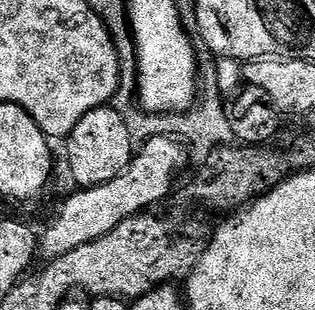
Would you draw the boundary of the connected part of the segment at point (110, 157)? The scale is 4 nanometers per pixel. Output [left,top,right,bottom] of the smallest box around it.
[66,106,134,188]

